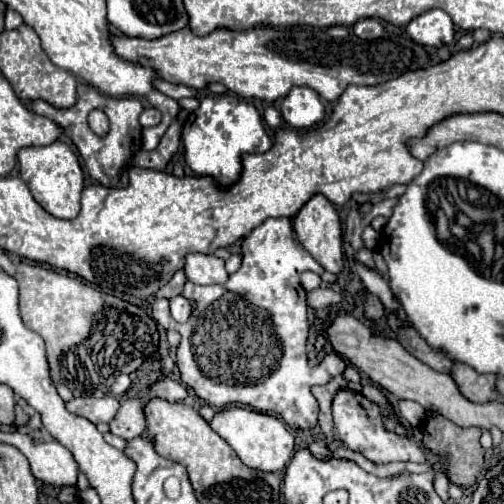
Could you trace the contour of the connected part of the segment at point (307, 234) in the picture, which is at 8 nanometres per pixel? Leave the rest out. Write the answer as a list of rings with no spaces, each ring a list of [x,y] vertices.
[[[316,194],[312,200],[308,200],[302,210],[294,216],[294,232],[300,240],[300,244],[312,254],[312,258],[332,274],[340,274],[344,268],[344,254],[342,254],[342,224],[338,218],[338,212],[330,204],[328,198],[322,194]]]

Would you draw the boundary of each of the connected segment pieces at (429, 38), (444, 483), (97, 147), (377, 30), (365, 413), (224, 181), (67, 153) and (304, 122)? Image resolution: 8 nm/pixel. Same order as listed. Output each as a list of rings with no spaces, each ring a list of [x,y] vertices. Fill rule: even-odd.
[[[428,10],[410,22],[406,32],[412,40],[418,40],[418,44],[440,48],[444,44],[452,44],[454,22],[444,10]]]
[[[443,473],[436,474],[434,480],[434,489],[444,502],[447,502],[449,500],[448,488],[449,479],[447,475]]]
[[[80,84],[78,86],[78,102],[72,108],[60,110],[60,108],[50,106],[44,100],[34,100],[32,102],[32,110],[36,114],[40,114],[40,116],[46,116],[48,120],[56,122],[58,126],[62,126],[66,130],[66,134],[70,136],[70,140],[80,150],[80,156],[84,158],[88,174],[94,180],[98,180],[102,186],[118,186],[118,182],[120,182],[120,170],[128,164],[128,160],[132,158],[132,154],[138,152],[140,146],[142,146],[142,126],[138,124],[138,116],[142,114],[144,106],[134,96],[130,96],[130,98],[112,98],[112,96],[100,94],[90,84]],[[94,108],[100,108],[108,116],[108,120],[110,120],[110,132],[104,138],[96,136],[88,128],[88,124],[86,124],[86,116]]]
[[[376,18],[358,20],[352,30],[354,30],[354,34],[356,34],[358,38],[362,38],[362,40],[374,40],[374,38],[380,38],[380,36],[386,34],[386,28],[384,28],[382,22],[376,20]]]
[[[348,388],[338,390],[334,396],[334,404],[332,404],[332,416],[334,416],[334,426],[338,432],[338,438],[344,442],[344,446],[354,452],[360,452],[362,456],[366,456],[368,460],[372,460],[376,464],[396,462],[396,460],[426,462],[422,448],[416,446],[406,436],[390,432],[384,424],[384,416],[382,416],[380,406],[376,402],[368,400],[366,396],[362,396],[360,392],[352,392]]]
[[[208,94],[202,98],[200,108],[194,110],[184,122],[184,160],[196,176],[210,176],[220,188],[228,188],[238,182],[242,174],[242,154],[266,152],[272,140],[264,128],[258,110],[238,98],[236,94]]]
[[[52,142],[38,148],[22,148],[18,152],[20,176],[30,186],[34,200],[56,218],[76,218],[80,212],[80,192],[84,188],[84,174],[78,162],[78,156],[66,142]],[[82,174],[82,176],[80,176]]]
[[[296,86],[290,90],[290,94],[282,100],[282,118],[292,128],[312,128],[314,124],[322,122],[326,108],[320,100],[320,96],[312,88]]]

